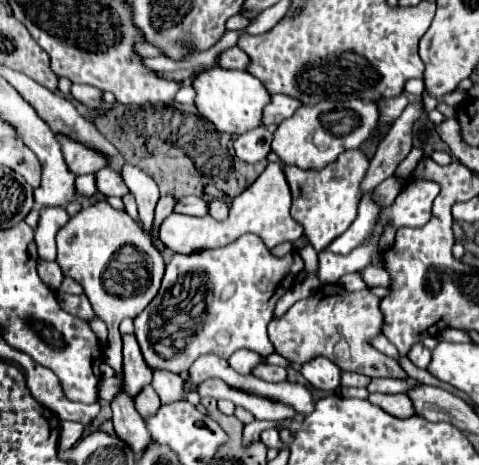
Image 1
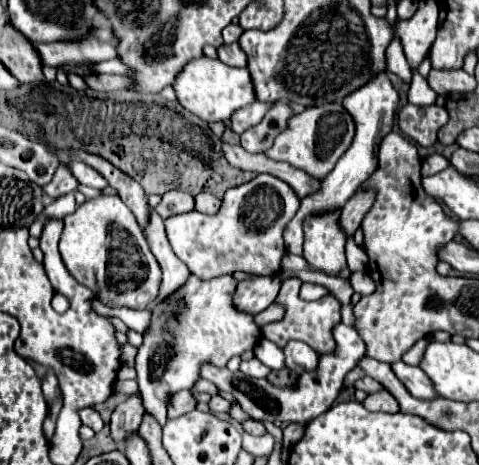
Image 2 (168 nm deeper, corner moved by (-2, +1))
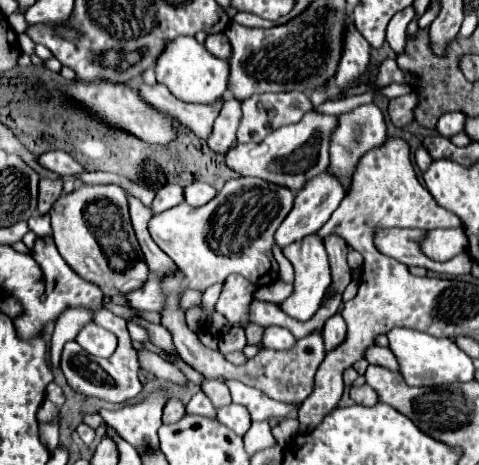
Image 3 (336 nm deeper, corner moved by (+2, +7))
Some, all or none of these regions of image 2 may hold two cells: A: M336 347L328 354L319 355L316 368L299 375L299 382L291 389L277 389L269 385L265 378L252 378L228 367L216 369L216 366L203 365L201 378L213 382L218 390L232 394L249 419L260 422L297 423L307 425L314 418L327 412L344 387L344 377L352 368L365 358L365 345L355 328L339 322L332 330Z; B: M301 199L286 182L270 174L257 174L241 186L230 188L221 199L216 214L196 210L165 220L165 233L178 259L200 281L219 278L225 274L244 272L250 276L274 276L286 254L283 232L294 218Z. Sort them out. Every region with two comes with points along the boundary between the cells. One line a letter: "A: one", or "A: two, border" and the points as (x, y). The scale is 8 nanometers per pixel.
A: one
B: one

